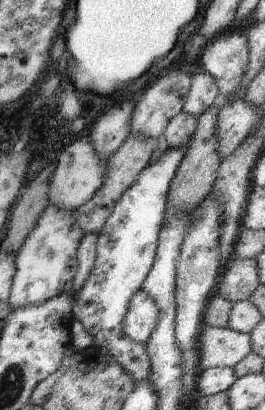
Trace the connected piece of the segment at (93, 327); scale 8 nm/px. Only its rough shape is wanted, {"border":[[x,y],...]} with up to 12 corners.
{"border":[[167,147],[115,203],[73,317],[134,385],[146,345],[121,325],[155,261],[168,189]]}

